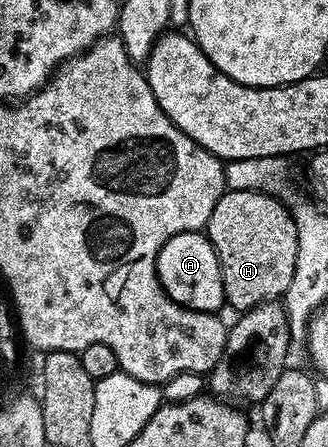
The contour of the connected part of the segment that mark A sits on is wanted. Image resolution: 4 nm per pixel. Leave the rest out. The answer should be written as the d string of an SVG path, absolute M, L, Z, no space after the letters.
M184 231L168 239L157 254L157 276L161 288L181 307L217 313L220 307L226 306L221 266L208 234Z

